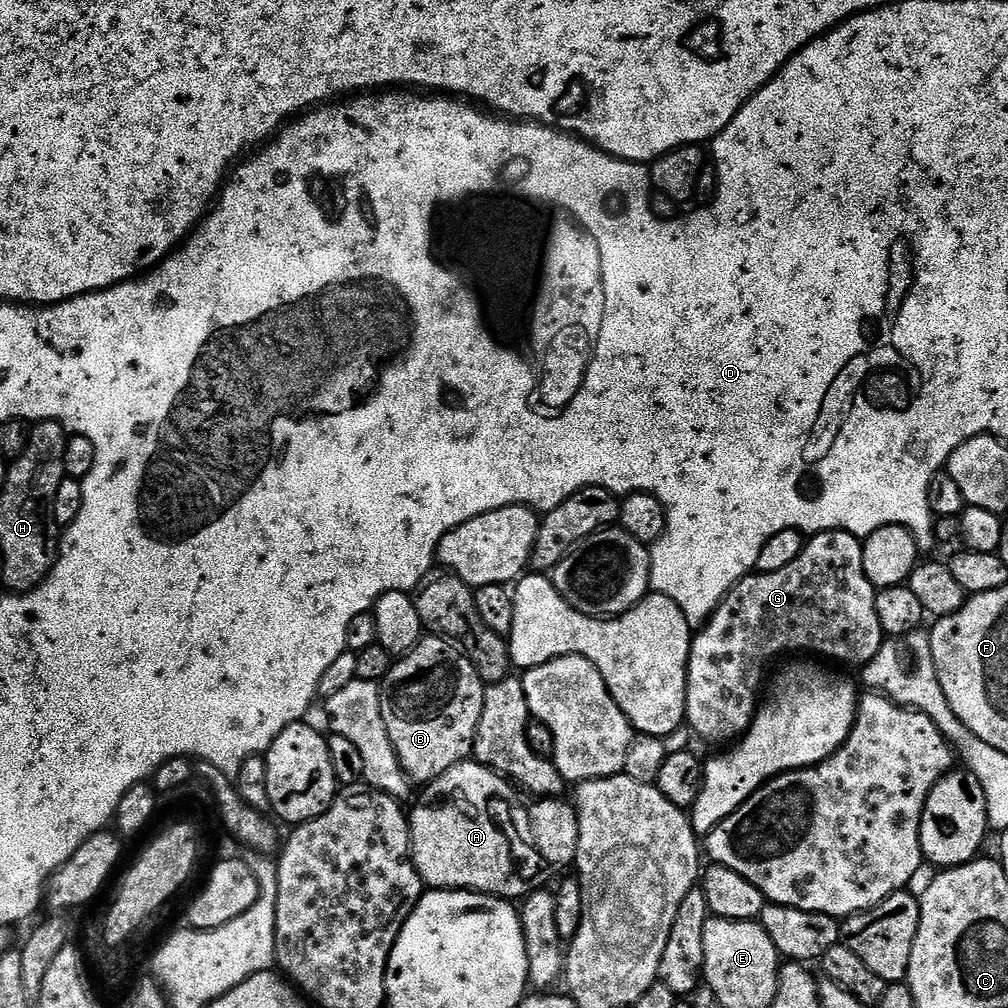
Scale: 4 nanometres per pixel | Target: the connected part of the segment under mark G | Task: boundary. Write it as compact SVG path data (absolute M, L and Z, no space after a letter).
M839 530L817 532L805 543L802 554L798 554L798 558L794 558L794 562L790 562L790 566L786 566L783 570L774 570L774 574L766 574L765 572L749 574L730 589L716 611L713 612L712 617L708 619L707 624L693 635L692 649L688 655L689 686L686 690L686 706L688 707L686 724L699 739L701 736L702 739L709 740L712 744L725 743L724 745L727 745L729 742L739 740L751 728L752 717L756 715L758 707L758 697L761 695L760 683L764 680L764 671L767 670L768 663L778 659L783 652L813 652L816 656L825 656L826 659L837 660L840 664L857 664L857 666L868 664L870 658L874 658L874 654L878 654L878 650L883 646L886 637L878 622L878 610L874 610L878 589L870 582L870 578L866 578L866 570L862 566L863 553L864 545L859 536L851 536L848 532Z

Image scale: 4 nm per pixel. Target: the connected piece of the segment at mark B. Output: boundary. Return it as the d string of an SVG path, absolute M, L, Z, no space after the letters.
M425 635L405 656L393 663L390 674L386 674L380 684L382 718L386 722L386 734L390 734L390 742L413 785L427 786L446 774L450 766L461 764L473 755L478 722L482 718L485 687L470 658L466 658L459 648L442 636Z

